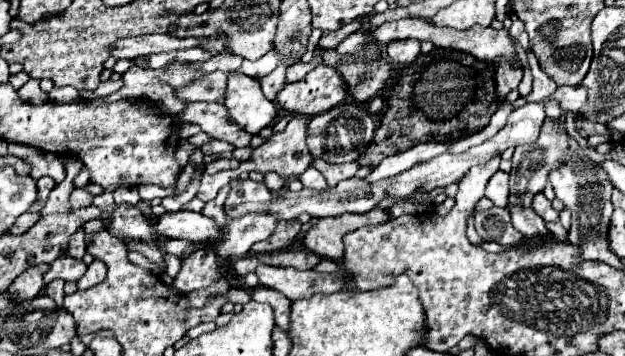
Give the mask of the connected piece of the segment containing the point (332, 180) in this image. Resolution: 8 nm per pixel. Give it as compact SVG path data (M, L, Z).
M314 158L312 160L312 166L316 170L322 172L322 176L326 178L328 186L336 186L340 180L346 180L346 178L352 178L356 174L356 170L360 168L358 162L346 162L346 164L328 164L324 162L322 158Z

